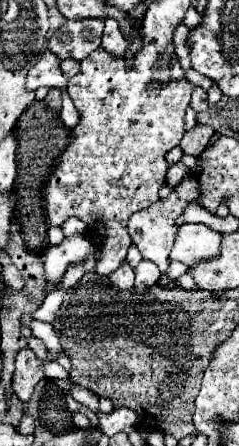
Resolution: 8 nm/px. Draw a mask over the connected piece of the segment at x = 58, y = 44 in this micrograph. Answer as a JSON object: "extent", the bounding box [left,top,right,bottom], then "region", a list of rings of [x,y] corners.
{"extent":[48,18,104,60],"region":[[[86,18],[86,20],[66,20],[48,40],[48,48],[64,58],[84,60],[90,52],[100,46],[104,30],[104,20]]]}

